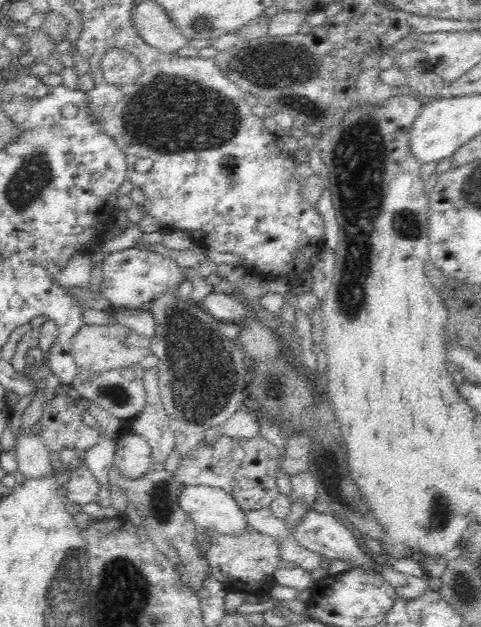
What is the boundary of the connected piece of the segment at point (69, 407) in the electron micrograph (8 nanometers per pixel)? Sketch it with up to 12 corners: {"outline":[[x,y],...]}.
{"outline":[[75,388],[44,404],[40,436],[50,452],[87,451],[99,432],[83,423],[91,402]]}

